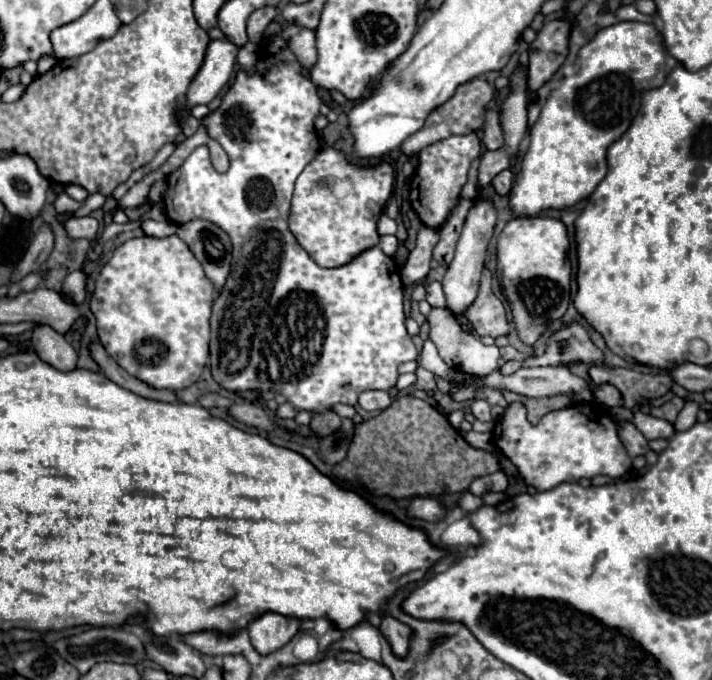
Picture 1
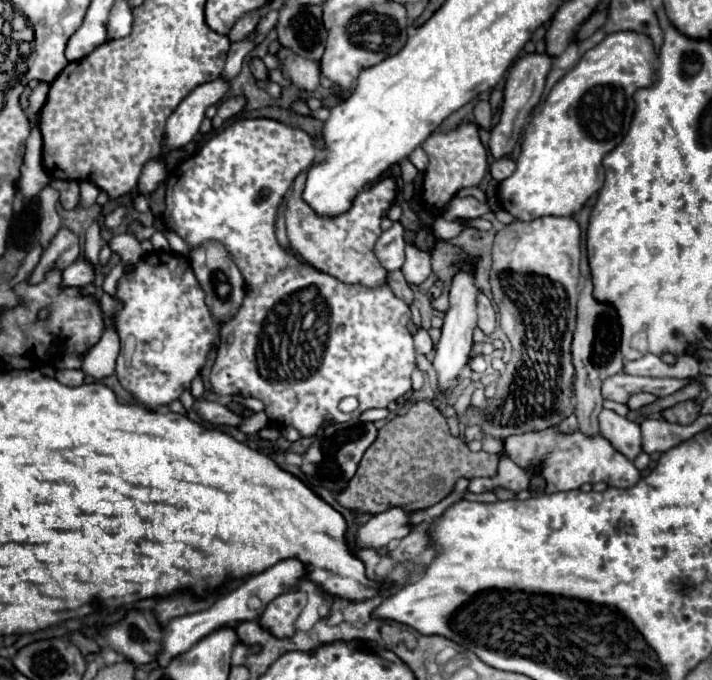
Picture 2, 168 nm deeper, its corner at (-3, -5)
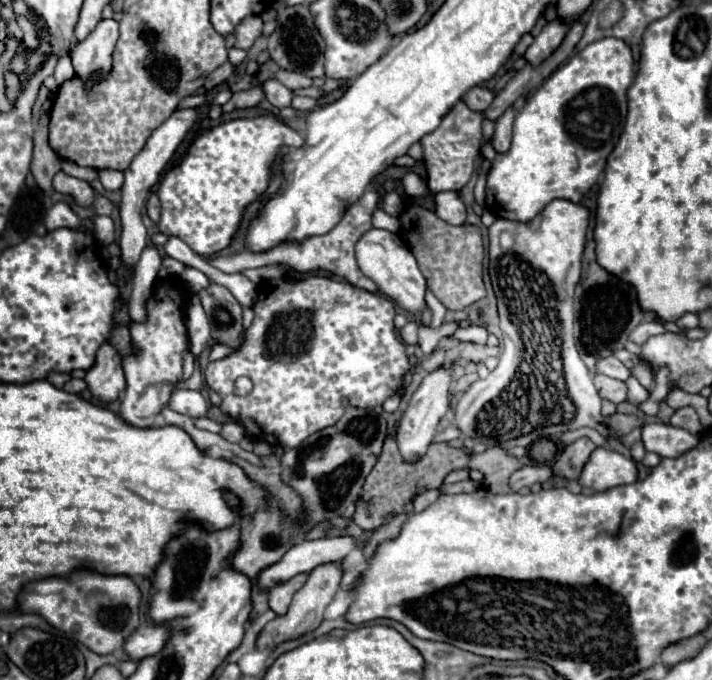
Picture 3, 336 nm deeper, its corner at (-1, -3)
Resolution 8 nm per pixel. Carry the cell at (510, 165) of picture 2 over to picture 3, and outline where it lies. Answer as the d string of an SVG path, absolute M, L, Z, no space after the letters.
M510 107L498 121L494 129L494 139L492 147L496 153L508 153L510 143L512 143L512 123L514 123L514 109Z

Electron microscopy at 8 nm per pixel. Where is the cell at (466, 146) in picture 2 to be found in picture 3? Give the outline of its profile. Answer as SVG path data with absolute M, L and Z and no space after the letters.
M458 101L452 111L442 119L436 131L420 139L424 147L424 163L428 171L428 189L432 193L440 191L460 191L474 173L474 163L482 147L482 113L470 111L466 103Z

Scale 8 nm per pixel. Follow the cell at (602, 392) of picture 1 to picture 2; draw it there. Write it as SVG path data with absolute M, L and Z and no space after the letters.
M636 393L636 395L632 395L632 397L630 397L628 407L630 407L630 409L640 409L640 407L644 407L644 405L654 403L656 399L658 399L658 397L654 397L652 393Z

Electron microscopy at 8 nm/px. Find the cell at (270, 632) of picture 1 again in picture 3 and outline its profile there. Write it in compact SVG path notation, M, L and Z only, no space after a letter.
M296 575L290 581L286 581L284 585L278 585L274 589L270 589L270 597L268 597L270 609L276 615L286 615L286 611L288 611L288 607L292 603L294 593L306 583L306 579L308 579L308 575Z

